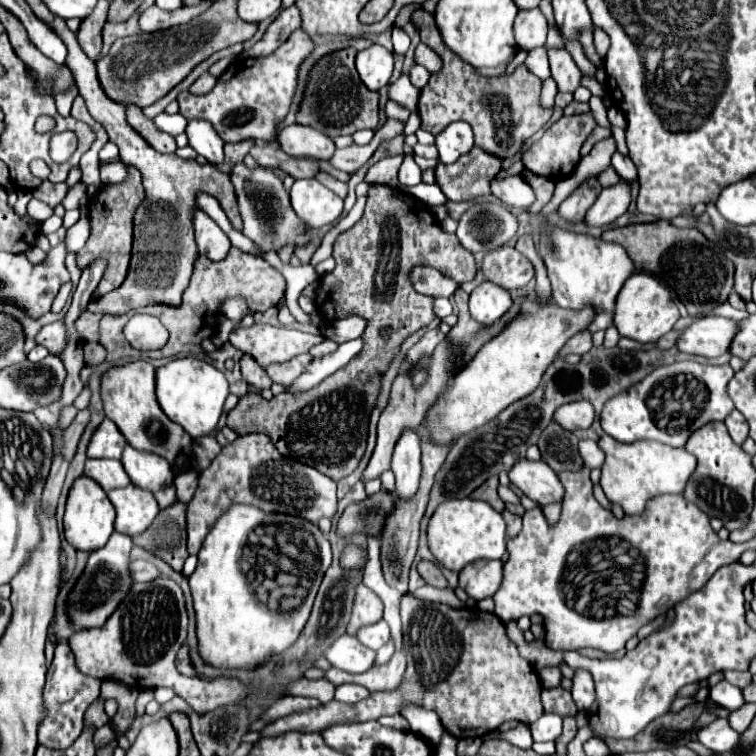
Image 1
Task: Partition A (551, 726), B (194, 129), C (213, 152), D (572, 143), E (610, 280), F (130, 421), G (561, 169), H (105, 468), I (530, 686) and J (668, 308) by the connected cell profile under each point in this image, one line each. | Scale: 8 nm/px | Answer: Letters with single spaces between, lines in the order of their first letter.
A
B C
D G
E
F
H
I
J

